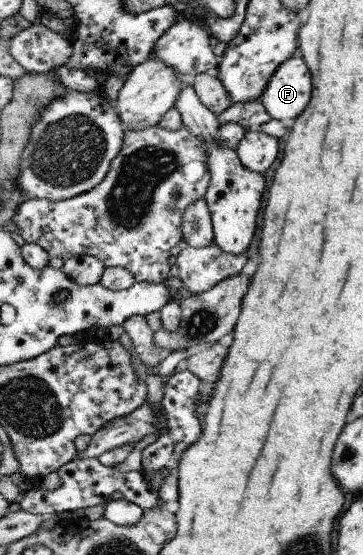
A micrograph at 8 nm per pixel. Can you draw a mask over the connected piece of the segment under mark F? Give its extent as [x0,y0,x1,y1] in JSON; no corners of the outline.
[261,57,311,121]

